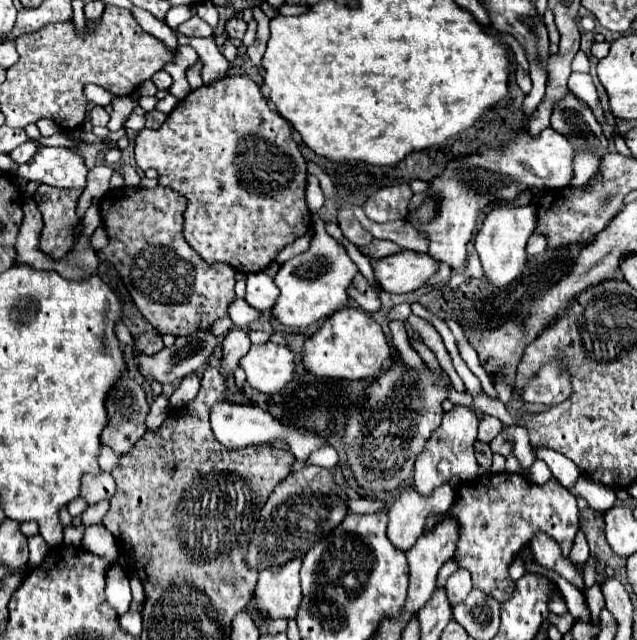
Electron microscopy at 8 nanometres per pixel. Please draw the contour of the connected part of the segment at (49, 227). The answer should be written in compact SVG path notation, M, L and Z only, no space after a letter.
M40 184L32 196L44 220L38 248L52 260L64 258L74 242L74 224L78 222L76 202L80 194L80 188L58 190Z

